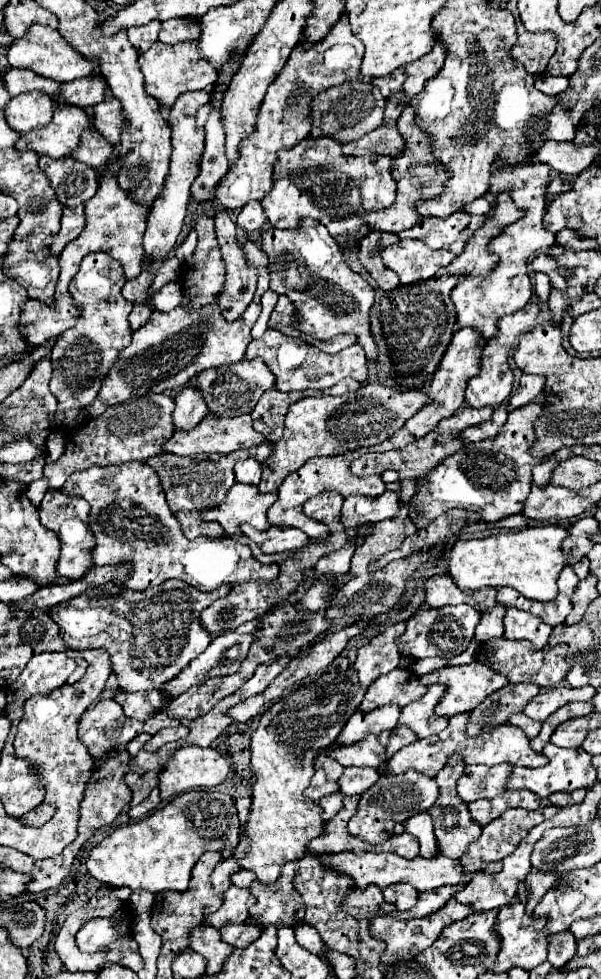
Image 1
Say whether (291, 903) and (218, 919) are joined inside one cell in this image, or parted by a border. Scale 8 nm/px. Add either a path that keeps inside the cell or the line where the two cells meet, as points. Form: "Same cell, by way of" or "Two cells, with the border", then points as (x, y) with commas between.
Two cells, with the border (249, 922), (248, 911), (250, 910), (250, 907), (256, 902), (256, 898), (251, 894), (250, 889)

